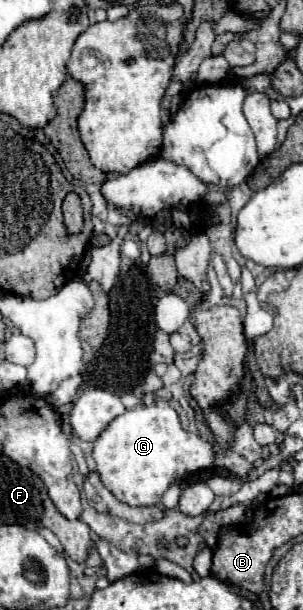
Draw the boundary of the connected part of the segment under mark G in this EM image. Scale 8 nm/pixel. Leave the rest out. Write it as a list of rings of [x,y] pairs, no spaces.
[[[145,394],[135,408],[117,416],[101,432],[95,440],[93,458],[101,482],[117,500],[129,506],[153,506],[175,480],[215,466],[213,446],[197,434],[185,432],[179,414],[169,406],[169,400],[155,394]]]

